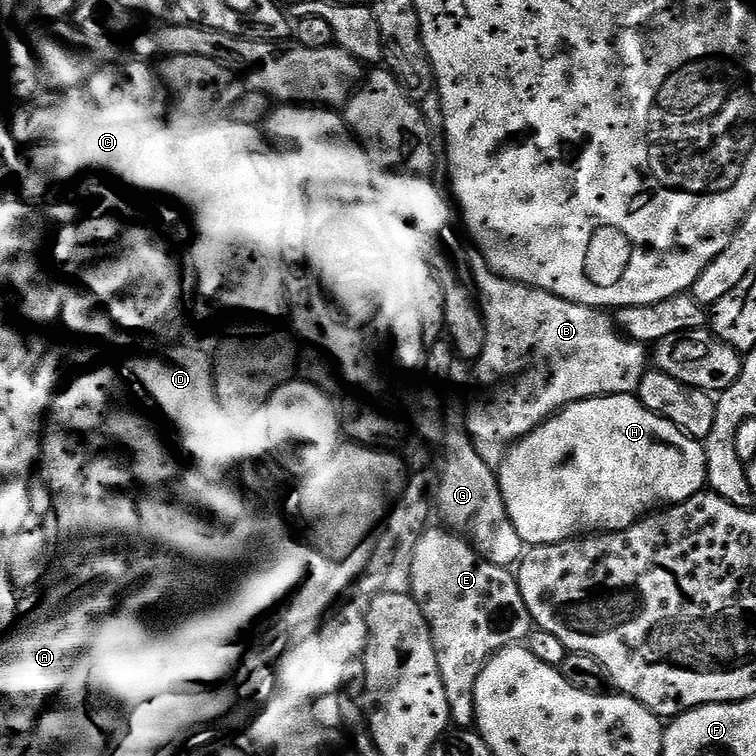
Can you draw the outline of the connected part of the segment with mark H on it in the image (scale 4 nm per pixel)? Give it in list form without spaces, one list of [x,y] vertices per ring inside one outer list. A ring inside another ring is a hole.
[[[635,395],[626,396],[595,396],[589,400],[579,400],[577,404],[569,404],[560,409],[556,415],[551,416],[545,424],[539,424],[529,436],[524,436],[516,441],[508,450],[503,464],[498,468],[498,479],[502,498],[506,502],[506,510],[514,522],[514,528],[524,539],[525,545],[539,546],[542,544],[561,544],[564,540],[583,538],[589,534],[603,534],[606,532],[621,532],[632,524],[636,524],[645,516],[663,510],[673,504],[686,502],[690,497],[705,491],[708,482],[706,470],[706,454],[704,445],[693,436],[687,436],[678,426],[674,426],[666,418],[646,410],[644,403]]]

